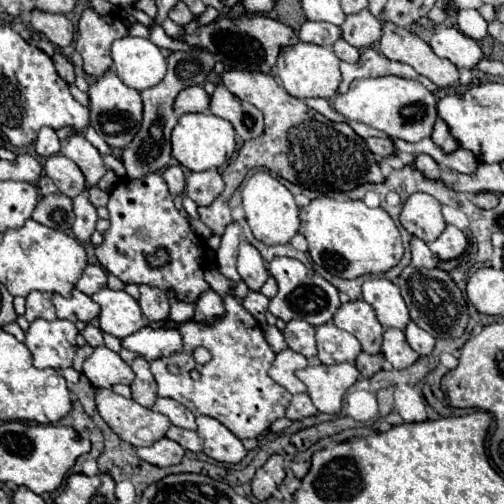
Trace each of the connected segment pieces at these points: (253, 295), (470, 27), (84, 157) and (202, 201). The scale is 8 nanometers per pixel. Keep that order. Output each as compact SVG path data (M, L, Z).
M248 292L248 296L242 300L242 306L264 326L266 324L266 310L268 310L268 298L260 292Z
M460 10L458 26L466 36L470 36L474 40L480 40L486 36L486 20L482 18L482 14L478 10Z
M74 132L68 136L68 140L62 148L62 154L78 164L78 168L82 170L82 174L86 178L86 186L90 186L90 188L96 186L100 182L100 178L106 174L100 152L80 132Z
M204 170L204 172L192 172L186 178L186 196L190 196L198 206L210 206L220 192L224 190L222 176L218 170Z

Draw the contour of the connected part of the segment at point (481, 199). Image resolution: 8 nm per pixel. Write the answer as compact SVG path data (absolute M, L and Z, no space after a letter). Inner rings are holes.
M480 192L480 194L474 194L472 202L478 208L494 208L498 204L498 196L494 192Z

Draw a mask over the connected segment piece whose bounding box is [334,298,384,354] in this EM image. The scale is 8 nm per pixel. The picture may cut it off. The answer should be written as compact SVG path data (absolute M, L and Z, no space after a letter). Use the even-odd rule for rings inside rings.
M362 298L342 304L334 314L334 324L338 328L354 334L360 340L362 350L366 354L378 354L380 352L384 328L376 320L374 308L368 302L364 302Z

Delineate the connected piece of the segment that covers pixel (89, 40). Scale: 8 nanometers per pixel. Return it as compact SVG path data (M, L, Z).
M86 8L78 22L76 50L84 58L84 70L92 78L104 76L110 70L110 44L112 40L128 36L128 26L118 12L100 16L92 8Z

